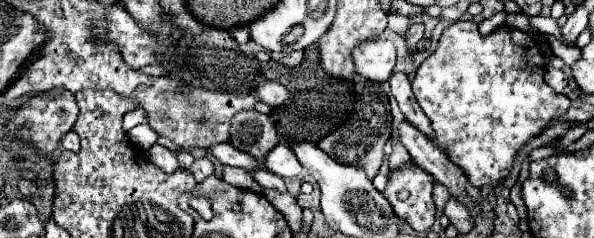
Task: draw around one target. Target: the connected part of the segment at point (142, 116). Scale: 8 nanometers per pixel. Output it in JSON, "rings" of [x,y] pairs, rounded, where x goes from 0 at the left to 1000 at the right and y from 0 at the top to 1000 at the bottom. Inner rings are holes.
{"rings":[[[231,454],[222,471],[215,471],[209,483],[205,500],[207,538],[215,550],[226,529],[232,521],[242,521],[249,504],[249,487],[246,487],[246,471],[242,462]]]}

